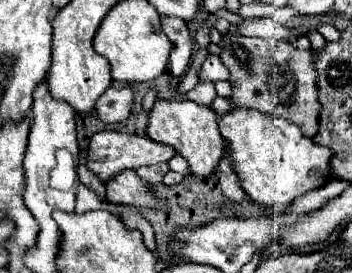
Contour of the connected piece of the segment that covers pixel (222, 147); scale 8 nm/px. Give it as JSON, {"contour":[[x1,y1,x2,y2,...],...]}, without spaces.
{"contour":[[157,100,149,116,147,134,155,142,173,146,189,162,189,172,193,176,211,176,219,168,219,162,227,150,227,142,219,136,217,114,211,108,191,100]]}

